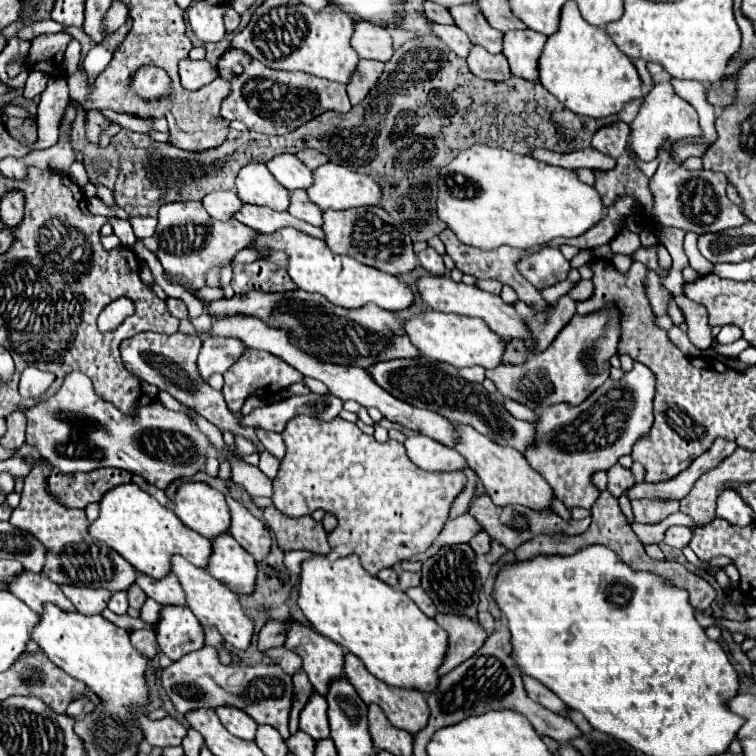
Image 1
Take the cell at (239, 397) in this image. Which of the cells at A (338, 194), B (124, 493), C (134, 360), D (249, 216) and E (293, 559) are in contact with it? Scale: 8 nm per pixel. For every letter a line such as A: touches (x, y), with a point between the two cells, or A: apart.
A: apart
B: apart
C: touches (226, 404)
D: apart
E: apart

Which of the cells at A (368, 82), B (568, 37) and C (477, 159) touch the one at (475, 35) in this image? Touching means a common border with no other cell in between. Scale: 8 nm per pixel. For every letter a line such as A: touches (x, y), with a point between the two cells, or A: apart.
A: apart
B: apart
C: apart

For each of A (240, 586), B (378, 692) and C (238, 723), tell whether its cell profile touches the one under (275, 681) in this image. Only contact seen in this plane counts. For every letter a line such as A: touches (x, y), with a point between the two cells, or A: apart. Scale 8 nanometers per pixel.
A: apart
B: apart
C: touches (239, 709)

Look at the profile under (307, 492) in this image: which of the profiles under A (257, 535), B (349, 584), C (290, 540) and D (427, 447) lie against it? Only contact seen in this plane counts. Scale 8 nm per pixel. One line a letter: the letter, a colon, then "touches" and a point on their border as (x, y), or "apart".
A: apart
B: touches (359, 562)
C: touches (288, 514)
D: touches (425, 469)

